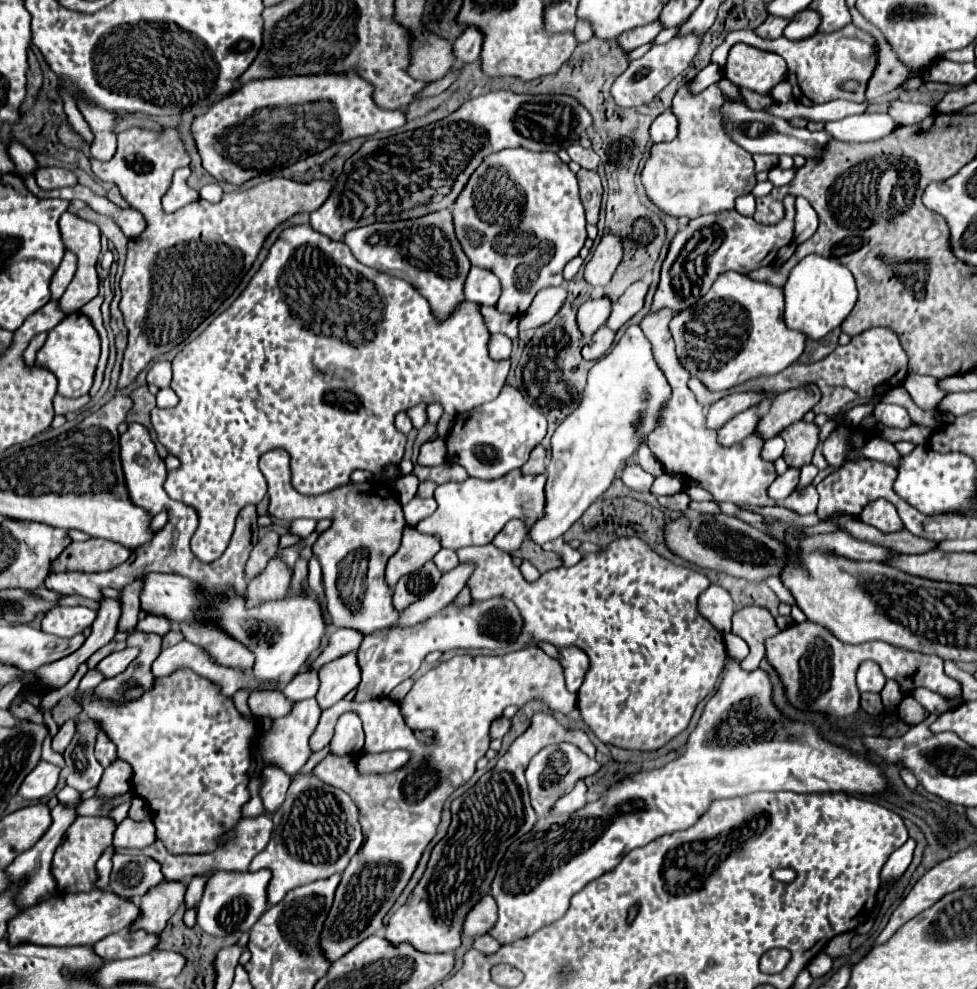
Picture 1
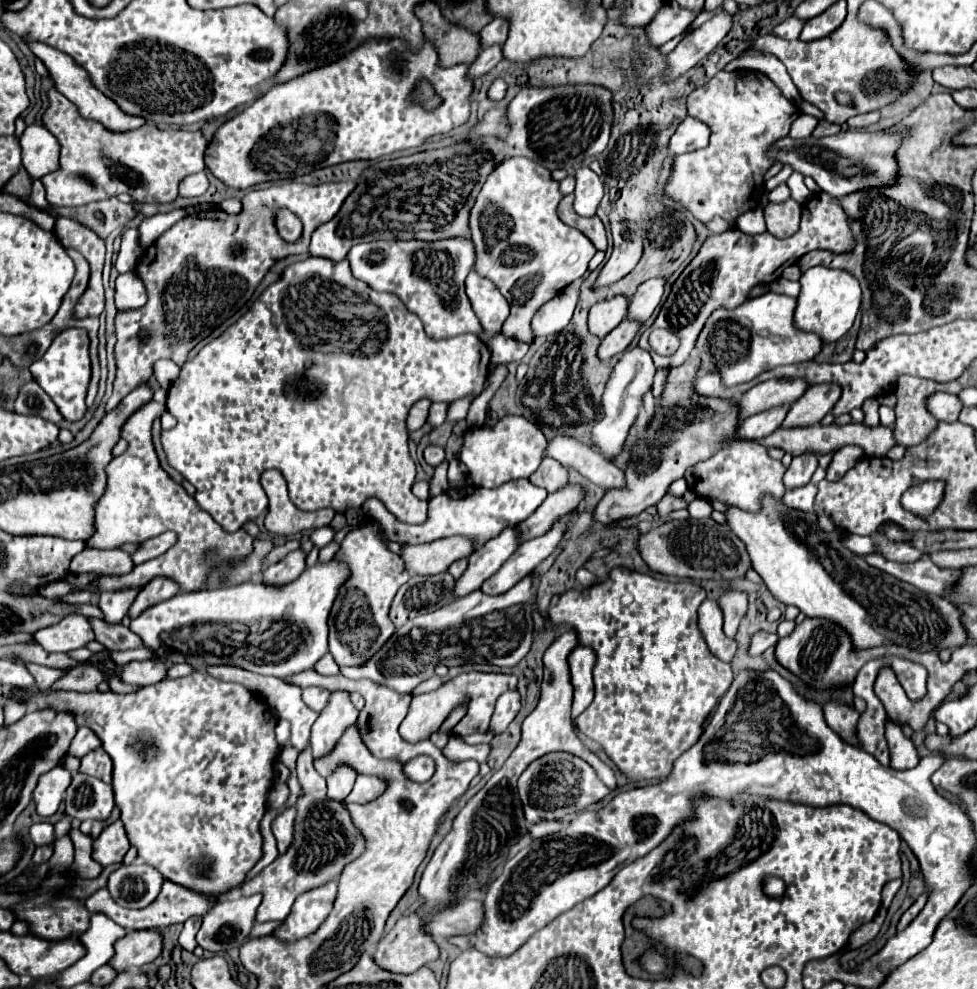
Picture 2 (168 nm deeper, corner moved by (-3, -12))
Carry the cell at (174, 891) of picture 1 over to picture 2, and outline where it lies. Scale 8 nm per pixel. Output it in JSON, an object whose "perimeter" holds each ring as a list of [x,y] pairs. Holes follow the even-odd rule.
{"perimeter":[[[133,930],[115,942],[115,956],[111,966],[117,972],[125,972],[133,966],[143,966],[153,962],[163,950],[163,936],[159,930]]]}

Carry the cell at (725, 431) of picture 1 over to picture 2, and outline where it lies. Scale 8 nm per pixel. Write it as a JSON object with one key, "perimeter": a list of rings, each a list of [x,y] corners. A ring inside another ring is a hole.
{"perimeter":[[[779,406],[779,408],[771,408],[771,410],[765,410],[765,412],[759,412],[755,416],[749,416],[747,420],[743,420],[737,426],[737,436],[743,438],[743,440],[765,438],[781,426],[785,414],[787,414],[787,408]]]}

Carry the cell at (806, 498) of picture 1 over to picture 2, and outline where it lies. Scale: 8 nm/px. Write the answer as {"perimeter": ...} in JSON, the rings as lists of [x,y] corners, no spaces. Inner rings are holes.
{"perimeter":[[[807,484],[803,488],[787,490],[785,496],[783,496],[783,504],[787,504],[787,508],[795,508],[795,510],[801,510],[801,512],[813,512],[815,494],[817,494],[815,484]]]}

